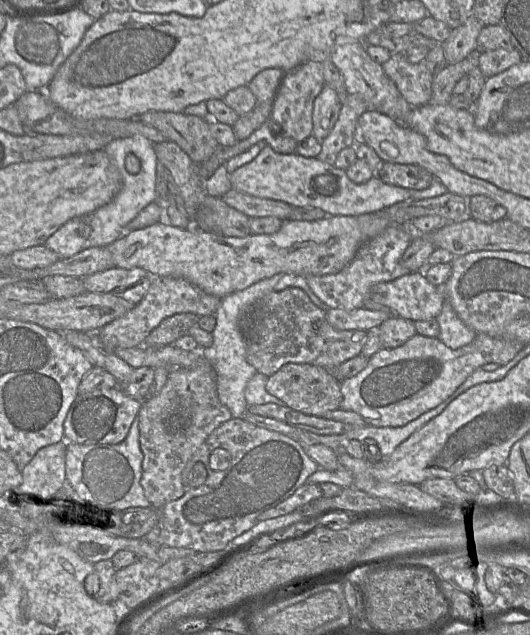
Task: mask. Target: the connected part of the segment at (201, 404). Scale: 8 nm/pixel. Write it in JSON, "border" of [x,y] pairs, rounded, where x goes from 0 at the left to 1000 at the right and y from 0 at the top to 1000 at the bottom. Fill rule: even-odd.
{"border":[[[383,561],[360,578],[323,583],[304,616],[291,625],[266,628],[266,633],[260,650],[262,698],[270,713],[266,765],[283,794],[302,802],[311,794],[345,781],[355,769],[349,767],[342,746],[353,728],[408,674],[438,658],[438,652],[413,630],[409,589],[398,572]]]}

